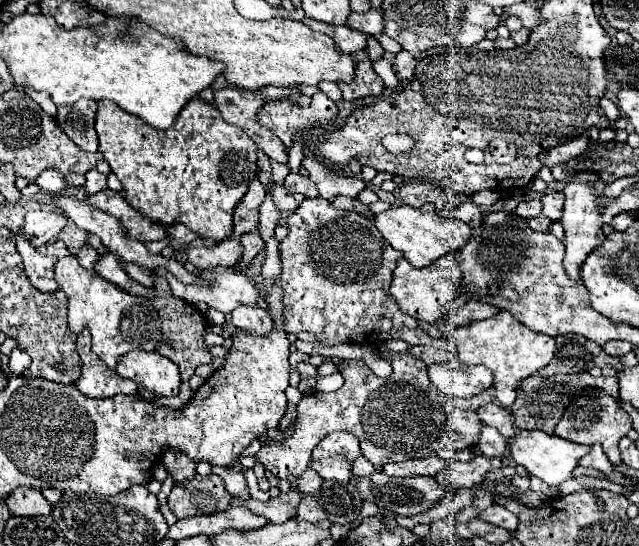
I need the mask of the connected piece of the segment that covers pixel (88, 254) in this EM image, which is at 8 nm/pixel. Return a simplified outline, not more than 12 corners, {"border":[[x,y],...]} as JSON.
{"border":[[83,246],[77,254],[79,264],[95,272],[99,260],[93,248]]}

